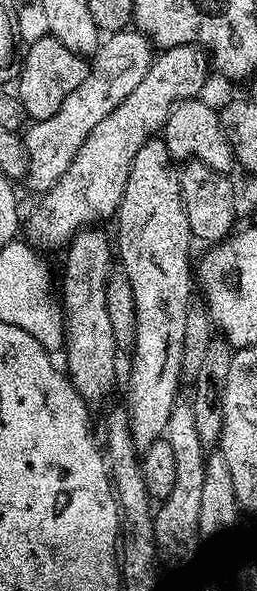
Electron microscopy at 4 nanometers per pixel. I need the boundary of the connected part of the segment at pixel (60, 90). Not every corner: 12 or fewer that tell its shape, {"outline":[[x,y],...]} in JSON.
{"outline":[[55,37],[25,46],[16,94],[43,121],[84,83],[88,61]]}

